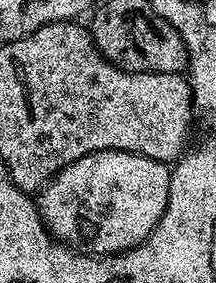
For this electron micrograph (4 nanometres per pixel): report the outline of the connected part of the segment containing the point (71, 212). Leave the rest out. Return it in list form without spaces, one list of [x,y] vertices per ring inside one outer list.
[[[120,149],[97,151],[77,159],[72,165],[66,165],[43,186],[37,197],[39,213],[52,237],[68,247],[78,247],[92,255],[124,253],[126,249],[140,245],[167,210],[170,178],[171,169],[164,162]]]

